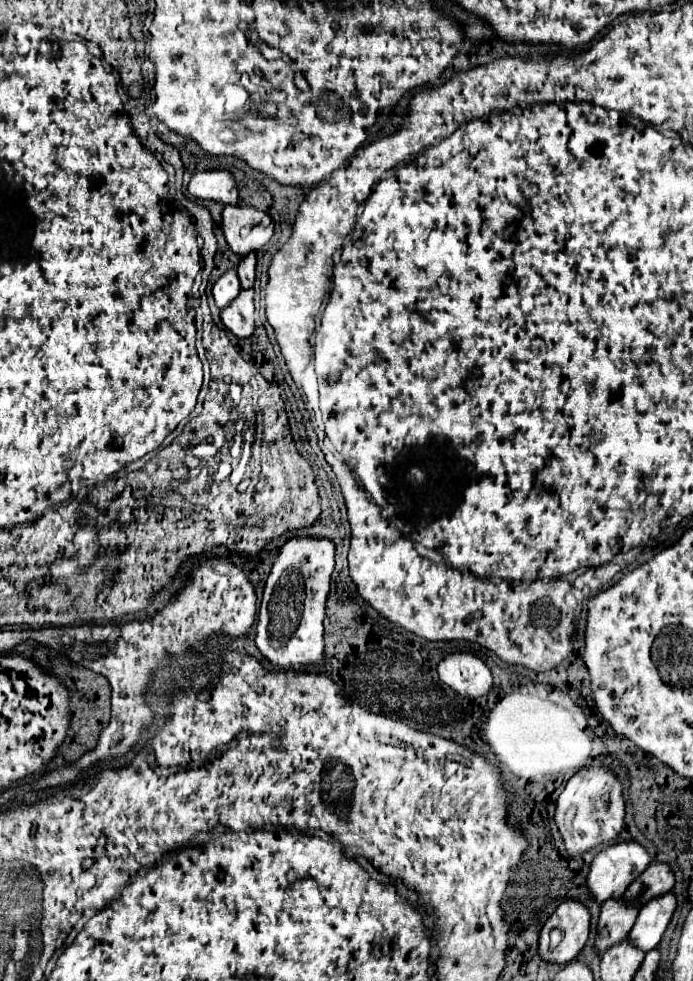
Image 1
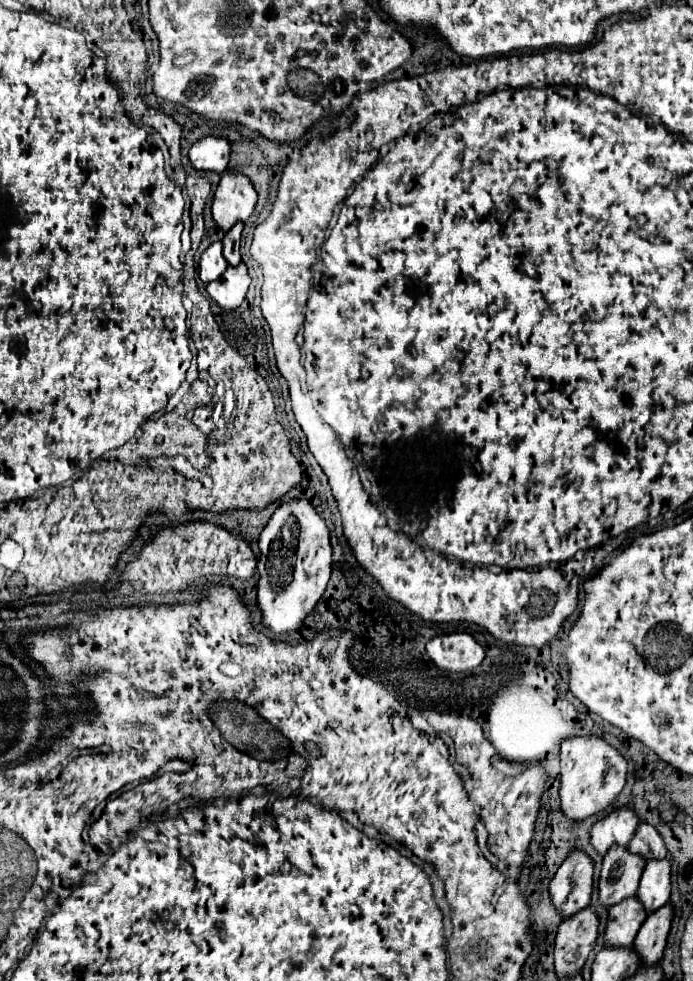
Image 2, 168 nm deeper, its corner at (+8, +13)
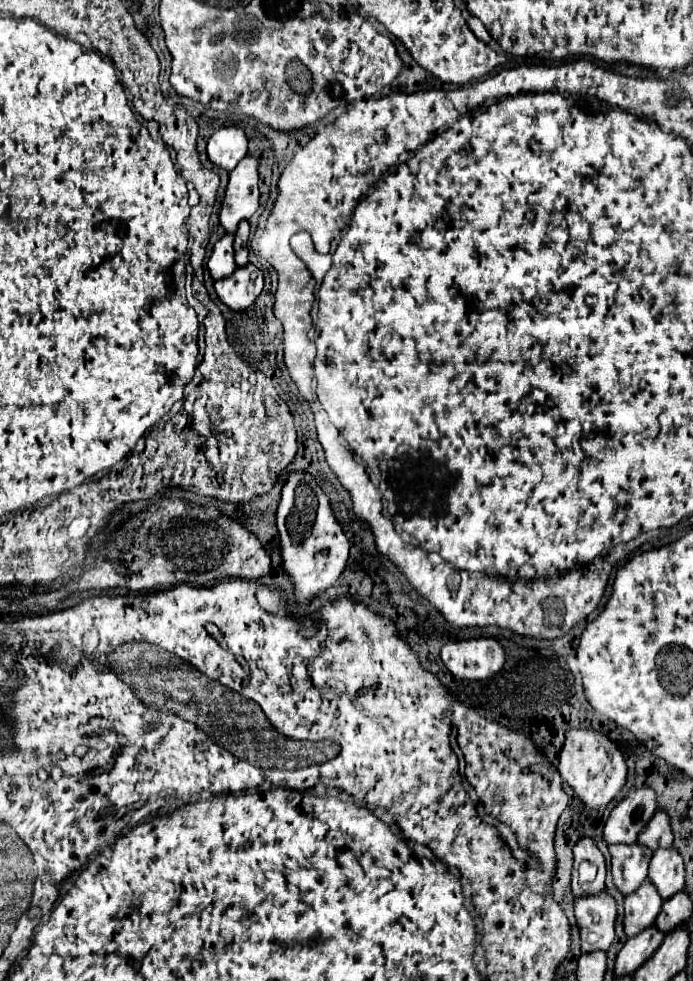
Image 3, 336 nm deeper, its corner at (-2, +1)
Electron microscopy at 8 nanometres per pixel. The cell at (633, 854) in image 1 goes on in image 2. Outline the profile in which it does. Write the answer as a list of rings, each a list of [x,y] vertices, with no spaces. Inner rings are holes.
[[[630,806],[618,808],[592,826],[590,844],[600,856],[606,856],[610,846],[628,846],[636,834],[638,824],[640,820]]]

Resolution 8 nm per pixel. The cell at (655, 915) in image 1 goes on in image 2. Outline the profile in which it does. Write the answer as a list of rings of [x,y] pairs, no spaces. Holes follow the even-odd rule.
[[[648,860],[636,898],[646,914],[662,908],[670,898],[670,860]]]

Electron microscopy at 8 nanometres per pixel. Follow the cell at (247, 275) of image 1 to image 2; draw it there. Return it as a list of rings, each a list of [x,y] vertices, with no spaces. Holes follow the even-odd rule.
[[[236,224],[226,236],[224,236],[224,258],[230,266],[240,264],[240,234],[244,224]]]

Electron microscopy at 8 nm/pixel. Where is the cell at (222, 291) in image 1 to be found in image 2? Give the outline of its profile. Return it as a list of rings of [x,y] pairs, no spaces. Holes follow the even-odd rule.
[[[214,242],[200,258],[198,276],[204,284],[208,284],[208,282],[218,280],[226,268],[228,268],[228,262],[222,256],[222,242]]]

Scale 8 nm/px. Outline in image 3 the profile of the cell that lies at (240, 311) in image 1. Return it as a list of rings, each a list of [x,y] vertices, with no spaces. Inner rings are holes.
[[[246,264],[242,268],[236,268],[232,276],[216,280],[214,288],[218,298],[232,310],[244,310],[254,304],[254,300],[260,296],[264,284],[262,272],[254,264]]]

